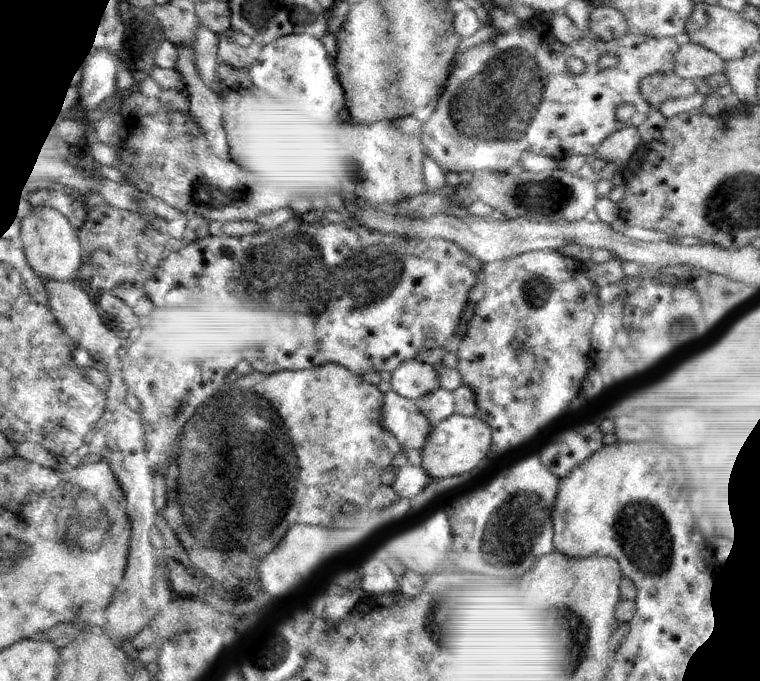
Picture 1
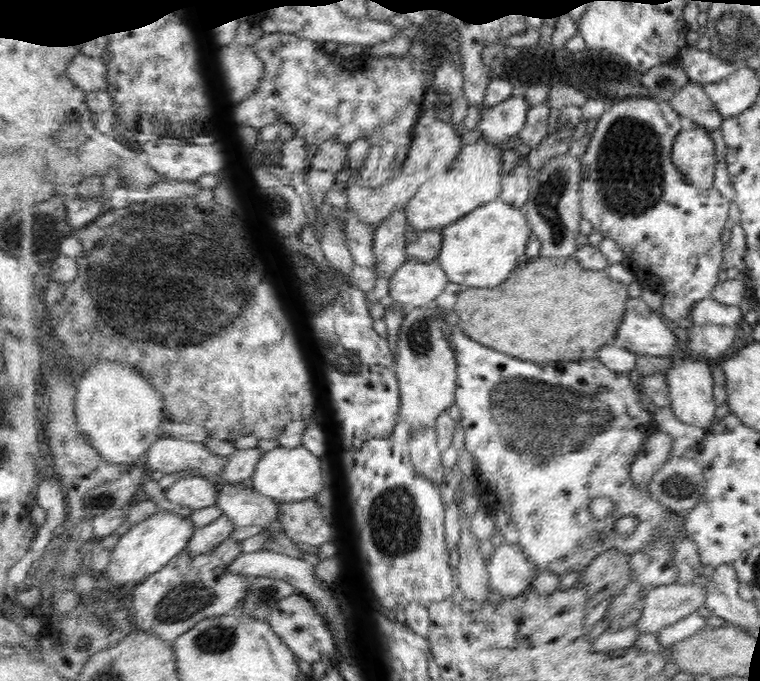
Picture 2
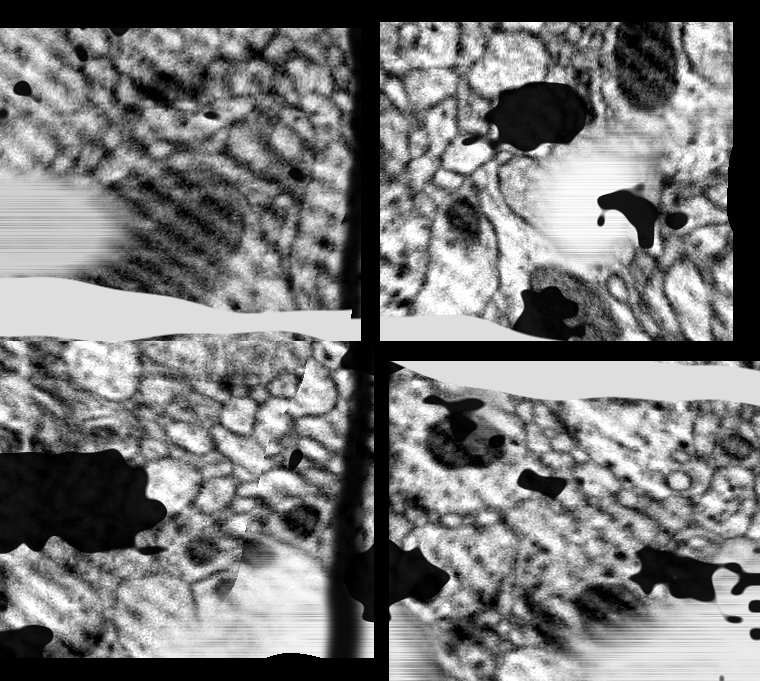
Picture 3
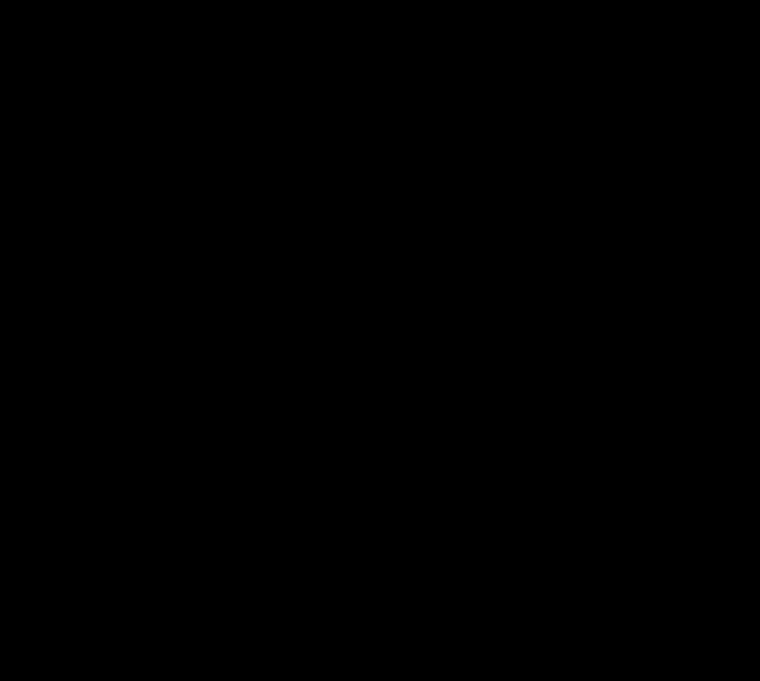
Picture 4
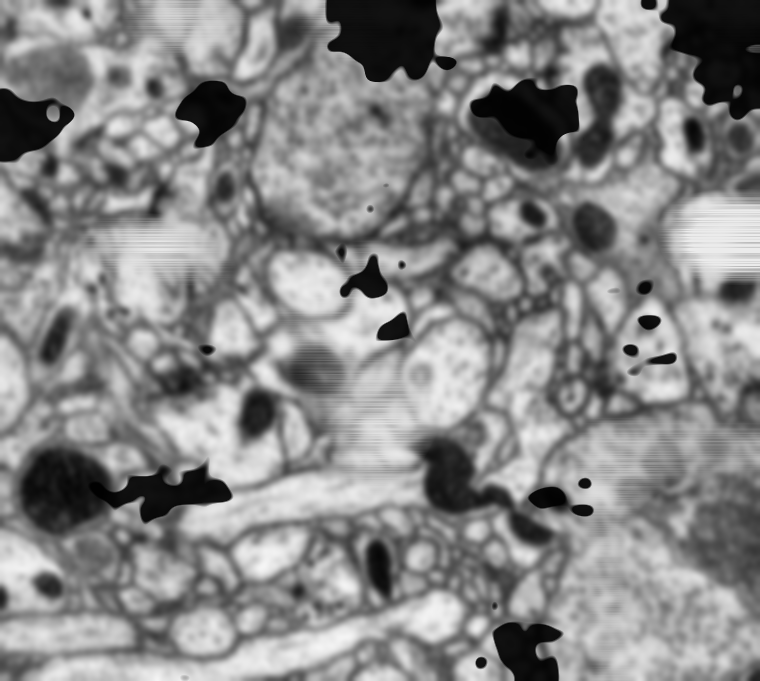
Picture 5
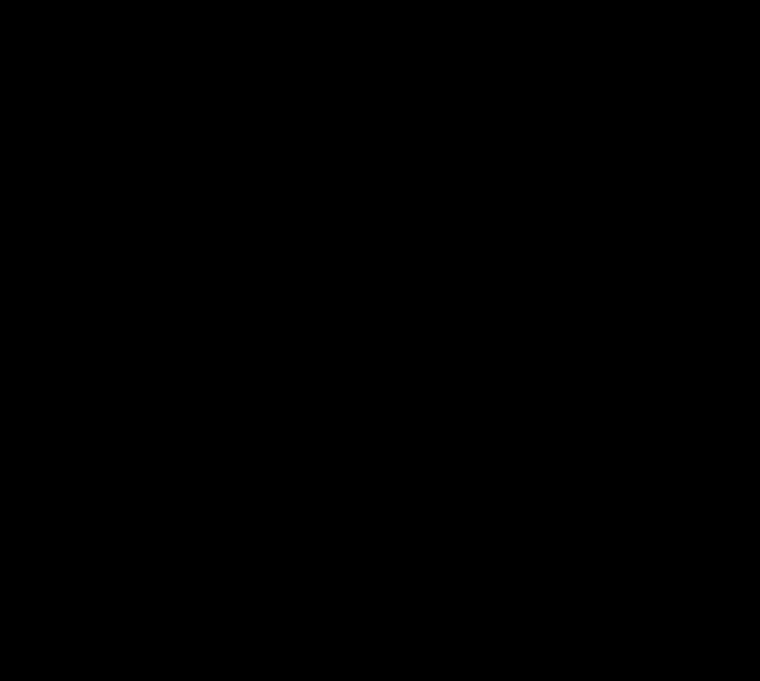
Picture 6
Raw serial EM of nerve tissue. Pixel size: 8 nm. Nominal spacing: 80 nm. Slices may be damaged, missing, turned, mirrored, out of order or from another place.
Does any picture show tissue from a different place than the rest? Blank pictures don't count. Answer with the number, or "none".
5

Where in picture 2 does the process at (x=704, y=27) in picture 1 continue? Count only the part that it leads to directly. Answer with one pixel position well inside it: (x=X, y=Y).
(x=723, y=597)

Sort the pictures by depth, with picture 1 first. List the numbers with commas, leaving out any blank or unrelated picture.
1, 2, 3

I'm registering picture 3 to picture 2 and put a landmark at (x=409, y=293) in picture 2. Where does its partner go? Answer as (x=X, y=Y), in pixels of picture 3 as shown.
(x=466, y=161)

